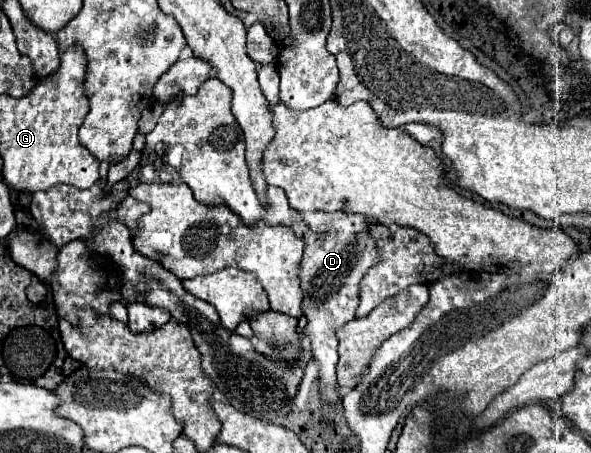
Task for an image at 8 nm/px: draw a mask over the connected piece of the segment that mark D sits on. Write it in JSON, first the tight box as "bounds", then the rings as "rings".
{"bounds":[299,212,377,406],"rings":[[[309,212],[309,214],[303,214],[303,218],[309,224],[309,230],[303,238],[305,252],[303,252],[303,262],[299,268],[299,282],[301,282],[301,290],[303,290],[301,310],[303,310],[303,316],[307,318],[307,326],[305,326],[303,334],[307,334],[311,338],[313,358],[319,366],[321,400],[329,406],[337,406],[341,402],[341,394],[339,394],[339,384],[337,384],[337,376],[335,376],[335,368],[339,362],[335,334],[341,326],[345,326],[347,322],[353,320],[353,314],[357,310],[357,284],[361,282],[361,274],[365,274],[365,270],[369,270],[369,266],[373,266],[373,262],[377,262],[377,248],[373,246],[373,238],[369,238],[369,234],[365,234],[367,224],[373,220],[367,220],[361,214],[347,214],[347,212]]]}

